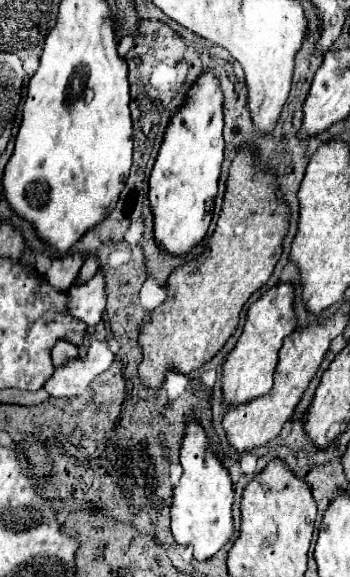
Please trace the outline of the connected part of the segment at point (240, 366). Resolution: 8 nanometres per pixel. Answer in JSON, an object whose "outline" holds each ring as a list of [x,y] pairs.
{"outline":[[[276,284],[268,292],[264,292],[248,310],[248,320],[242,336],[238,338],[234,350],[228,354],[224,364],[224,398],[228,404],[242,404],[256,396],[264,396],[272,388],[274,372],[278,364],[278,350],[282,348],[282,340],[296,328],[294,314],[294,286],[292,284]]]}

